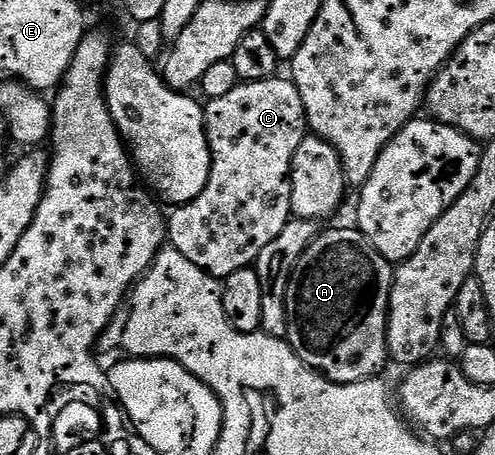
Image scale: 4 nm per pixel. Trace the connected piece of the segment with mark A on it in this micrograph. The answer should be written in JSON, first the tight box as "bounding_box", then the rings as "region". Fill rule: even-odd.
{"bounding_box":[286,228,393,382],"region":[[[351,228],[351,230],[327,230],[324,229],[322,232],[315,235],[315,238],[305,248],[305,252],[299,256],[299,263],[295,265],[295,271],[291,277],[291,283],[289,284],[289,292],[287,293],[287,315],[289,316],[289,332],[287,333],[286,341],[290,342],[291,347],[295,350],[295,355],[304,362],[307,366],[313,370],[318,370],[323,377],[327,378],[331,382],[363,382],[367,378],[374,378],[380,373],[379,369],[383,365],[388,365],[389,355],[387,353],[387,309],[389,308],[389,296],[391,295],[391,279],[393,277],[393,266],[392,263],[385,260],[385,256],[381,256],[381,252],[377,252],[377,248],[373,248],[373,244],[362,234],[357,228]]]}

